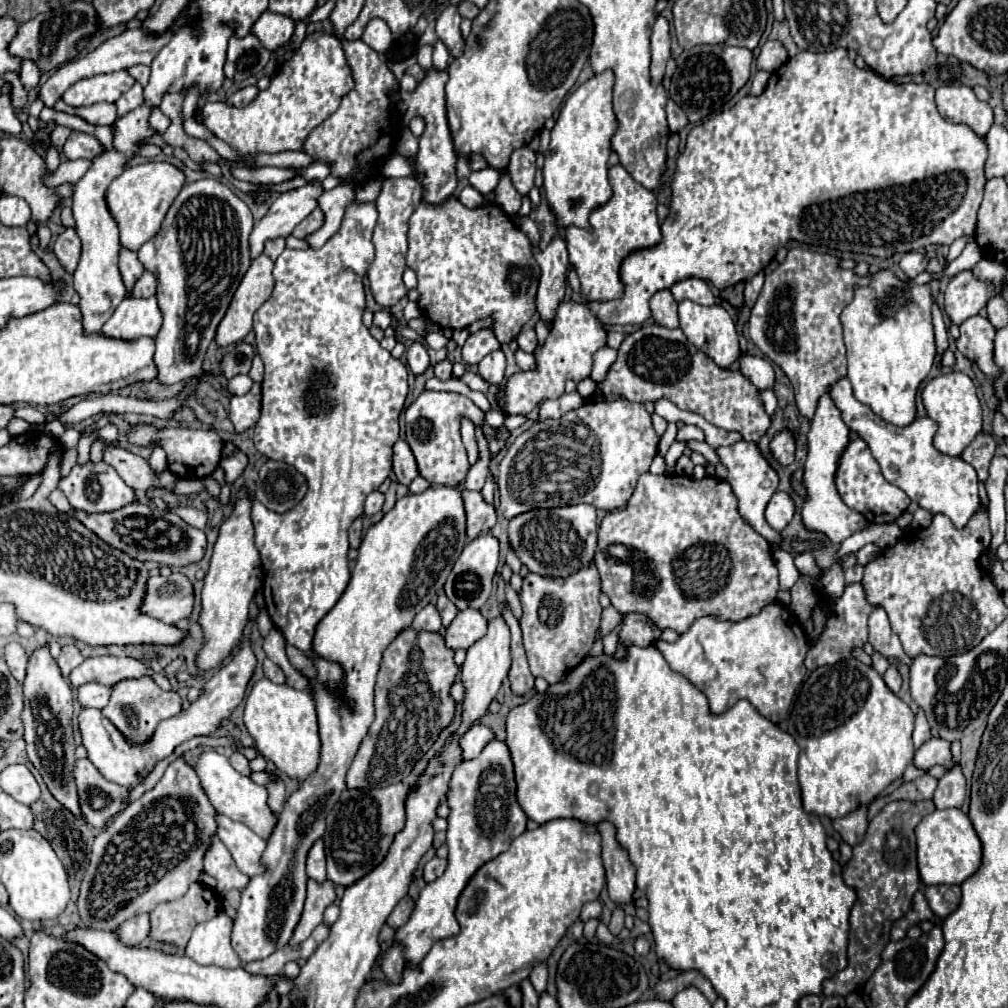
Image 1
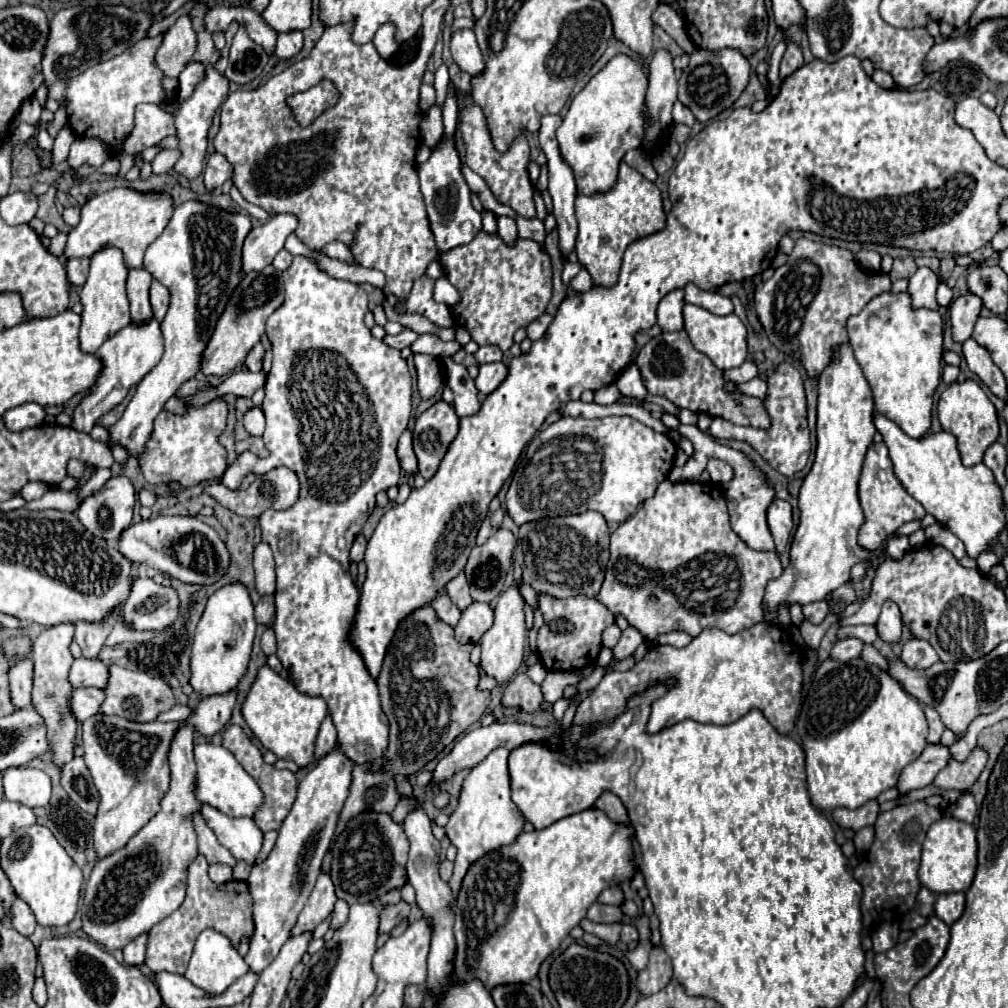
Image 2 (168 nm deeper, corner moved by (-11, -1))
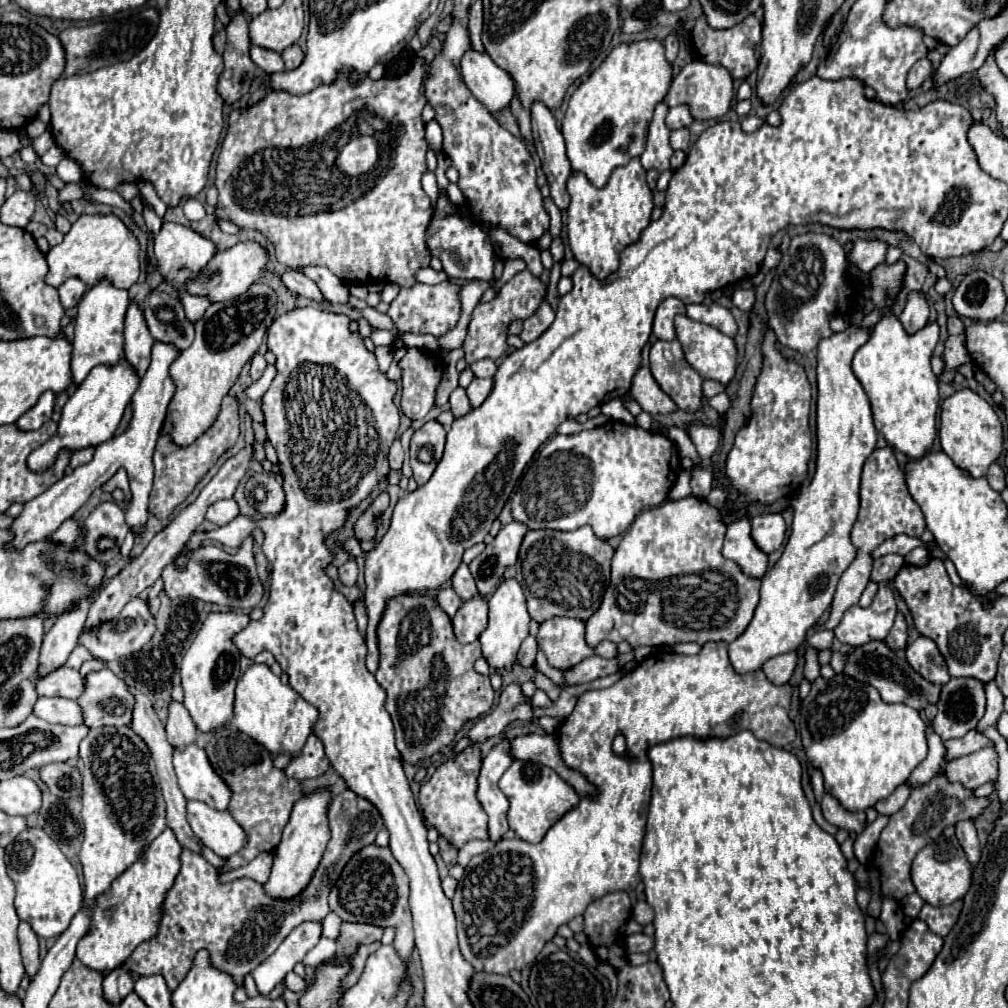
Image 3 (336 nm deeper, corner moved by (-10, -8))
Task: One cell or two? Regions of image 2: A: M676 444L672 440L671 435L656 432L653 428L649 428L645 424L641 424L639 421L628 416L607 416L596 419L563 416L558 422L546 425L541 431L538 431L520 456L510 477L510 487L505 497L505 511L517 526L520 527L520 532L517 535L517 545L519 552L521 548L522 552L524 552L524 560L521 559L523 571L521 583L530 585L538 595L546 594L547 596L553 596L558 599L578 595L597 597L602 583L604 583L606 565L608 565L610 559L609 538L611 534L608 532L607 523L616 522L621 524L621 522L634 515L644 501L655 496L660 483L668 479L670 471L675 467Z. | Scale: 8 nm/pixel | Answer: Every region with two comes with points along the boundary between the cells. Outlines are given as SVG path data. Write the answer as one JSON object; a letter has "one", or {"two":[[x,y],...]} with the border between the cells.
{"A":{"two":[[606,523],[597,511],[587,510],[582,513],[542,517],[519,526]]}}

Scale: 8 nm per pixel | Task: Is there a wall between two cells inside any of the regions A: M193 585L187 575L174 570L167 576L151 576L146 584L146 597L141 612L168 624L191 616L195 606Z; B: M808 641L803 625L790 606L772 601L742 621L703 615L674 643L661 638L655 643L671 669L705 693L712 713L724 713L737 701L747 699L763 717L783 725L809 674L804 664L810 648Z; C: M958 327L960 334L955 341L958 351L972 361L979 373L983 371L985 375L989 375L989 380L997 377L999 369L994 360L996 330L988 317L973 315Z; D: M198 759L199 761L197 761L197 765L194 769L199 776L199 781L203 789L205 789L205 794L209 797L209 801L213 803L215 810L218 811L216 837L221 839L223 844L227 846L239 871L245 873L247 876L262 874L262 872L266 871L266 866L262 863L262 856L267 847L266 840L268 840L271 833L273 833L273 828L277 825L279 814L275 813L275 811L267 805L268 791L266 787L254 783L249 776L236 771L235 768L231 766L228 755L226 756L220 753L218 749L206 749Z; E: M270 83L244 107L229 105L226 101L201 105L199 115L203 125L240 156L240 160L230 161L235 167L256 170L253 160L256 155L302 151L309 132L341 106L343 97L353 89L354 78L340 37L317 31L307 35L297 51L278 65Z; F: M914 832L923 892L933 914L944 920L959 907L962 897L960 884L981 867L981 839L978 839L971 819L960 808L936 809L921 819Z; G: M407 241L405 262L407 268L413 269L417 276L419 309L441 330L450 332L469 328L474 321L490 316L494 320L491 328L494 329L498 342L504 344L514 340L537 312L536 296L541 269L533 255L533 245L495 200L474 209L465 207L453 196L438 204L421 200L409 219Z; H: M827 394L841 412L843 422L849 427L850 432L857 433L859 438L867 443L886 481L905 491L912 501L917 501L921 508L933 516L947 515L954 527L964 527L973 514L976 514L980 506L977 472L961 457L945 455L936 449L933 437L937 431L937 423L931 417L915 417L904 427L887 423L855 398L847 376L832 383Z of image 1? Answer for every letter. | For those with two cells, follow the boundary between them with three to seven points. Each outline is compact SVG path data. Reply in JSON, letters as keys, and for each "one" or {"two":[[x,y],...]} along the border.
{"A":"one","B":"one","C":"one","D":{"two":[[218,814],[224,814],[232,820],[243,822],[265,840]]},"E":"one","F":{"two":[[959,885],[930,884],[923,886]]},"G":"one","H":"one"}

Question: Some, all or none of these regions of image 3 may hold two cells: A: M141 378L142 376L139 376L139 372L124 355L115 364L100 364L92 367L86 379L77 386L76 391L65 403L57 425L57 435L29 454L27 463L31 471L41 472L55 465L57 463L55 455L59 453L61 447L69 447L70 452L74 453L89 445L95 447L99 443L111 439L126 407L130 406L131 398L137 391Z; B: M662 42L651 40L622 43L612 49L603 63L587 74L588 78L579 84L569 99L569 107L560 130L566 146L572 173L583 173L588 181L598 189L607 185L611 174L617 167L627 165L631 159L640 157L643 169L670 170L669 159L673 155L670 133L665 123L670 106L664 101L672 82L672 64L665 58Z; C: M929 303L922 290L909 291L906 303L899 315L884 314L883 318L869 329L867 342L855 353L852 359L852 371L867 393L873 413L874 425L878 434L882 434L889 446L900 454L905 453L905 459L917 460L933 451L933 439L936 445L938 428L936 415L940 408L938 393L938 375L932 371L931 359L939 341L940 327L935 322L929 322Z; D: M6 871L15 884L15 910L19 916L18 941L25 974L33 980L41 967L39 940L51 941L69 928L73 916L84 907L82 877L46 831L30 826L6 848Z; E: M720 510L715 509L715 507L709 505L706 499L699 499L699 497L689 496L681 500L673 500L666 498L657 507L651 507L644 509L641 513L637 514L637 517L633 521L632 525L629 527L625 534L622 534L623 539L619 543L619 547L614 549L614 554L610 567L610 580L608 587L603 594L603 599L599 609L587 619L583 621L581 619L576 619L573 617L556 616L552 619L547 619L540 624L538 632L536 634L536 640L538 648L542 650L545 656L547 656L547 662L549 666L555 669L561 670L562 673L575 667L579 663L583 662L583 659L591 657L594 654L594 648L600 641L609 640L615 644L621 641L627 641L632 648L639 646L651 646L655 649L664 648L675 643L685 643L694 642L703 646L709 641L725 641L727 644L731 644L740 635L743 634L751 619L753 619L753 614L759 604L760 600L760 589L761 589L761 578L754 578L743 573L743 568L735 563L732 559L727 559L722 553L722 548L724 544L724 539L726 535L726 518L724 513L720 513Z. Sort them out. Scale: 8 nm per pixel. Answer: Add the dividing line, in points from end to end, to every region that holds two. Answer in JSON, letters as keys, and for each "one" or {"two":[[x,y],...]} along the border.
{"A":"one","B":{"two":[[663,100],[660,100],[654,106],[646,131],[645,146],[640,156]]},"C":{"two":[[898,315],[897,318],[907,331],[916,331],[929,322]]},"D":{"two":[[20,920],[24,920],[38,937]]},"E":{"two":[[586,622],[585,639],[594,647]]}}

